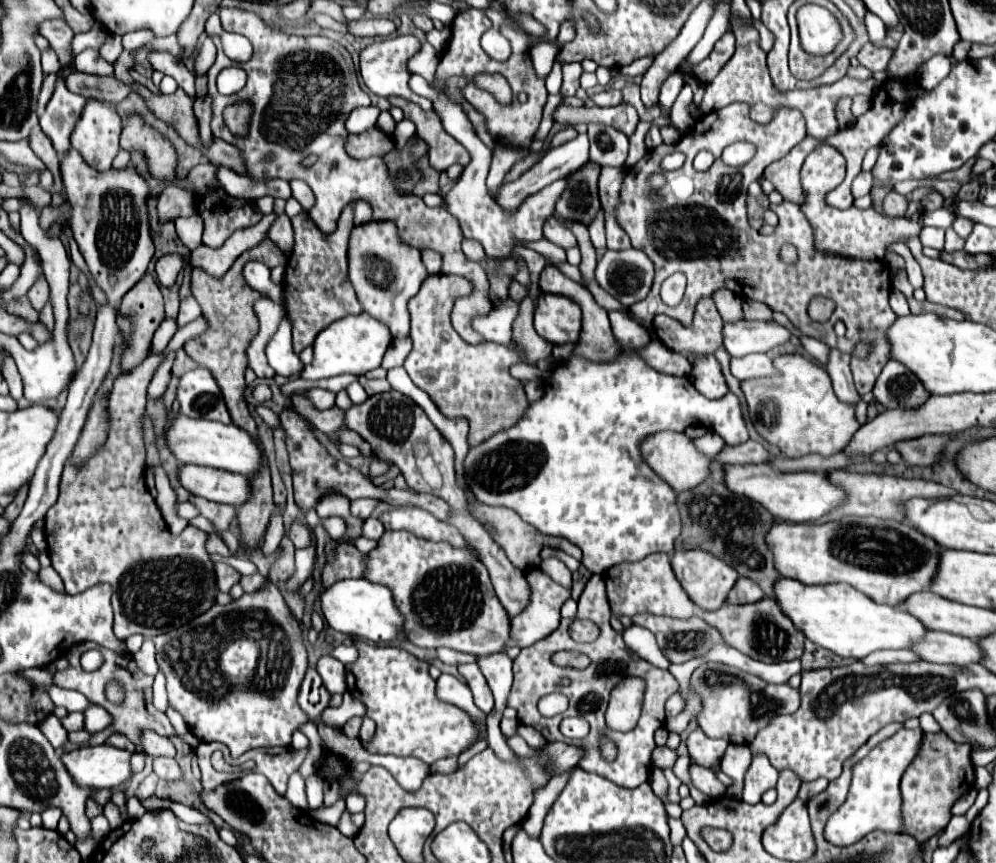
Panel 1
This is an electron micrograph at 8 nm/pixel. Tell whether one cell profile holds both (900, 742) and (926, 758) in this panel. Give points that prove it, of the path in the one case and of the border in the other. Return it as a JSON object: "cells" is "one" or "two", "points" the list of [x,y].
{"cells":"two","points":[[904,832],[901,779],[905,769],[917,756],[924,732]]}

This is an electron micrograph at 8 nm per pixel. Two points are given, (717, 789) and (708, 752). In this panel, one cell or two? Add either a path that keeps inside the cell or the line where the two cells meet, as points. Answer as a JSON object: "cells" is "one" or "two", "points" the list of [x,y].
{"cells":"two","points":[[692,762],[696,763],[697,765],[700,765],[701,767],[704,767],[705,769],[710,769],[712,772],[714,772],[716,777],[726,786]]}

